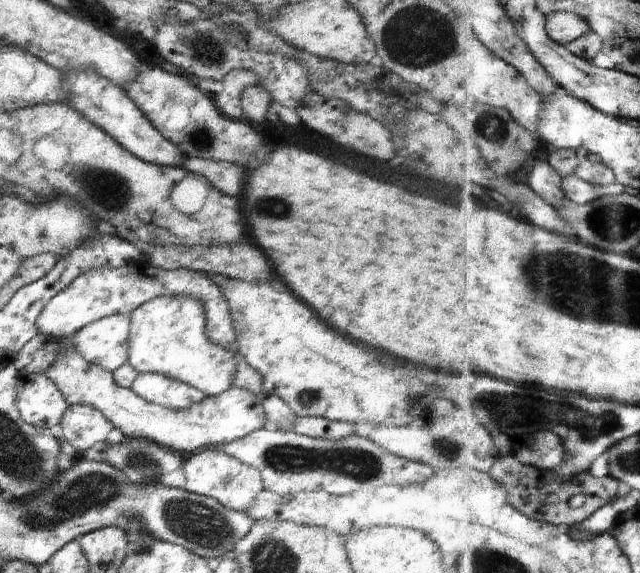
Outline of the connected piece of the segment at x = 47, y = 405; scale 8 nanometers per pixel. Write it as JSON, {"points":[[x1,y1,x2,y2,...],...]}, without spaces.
{"points":[[26,371,19,374,16,407,26,423,50,429,61,423,68,406,62,392,46,374]]}

